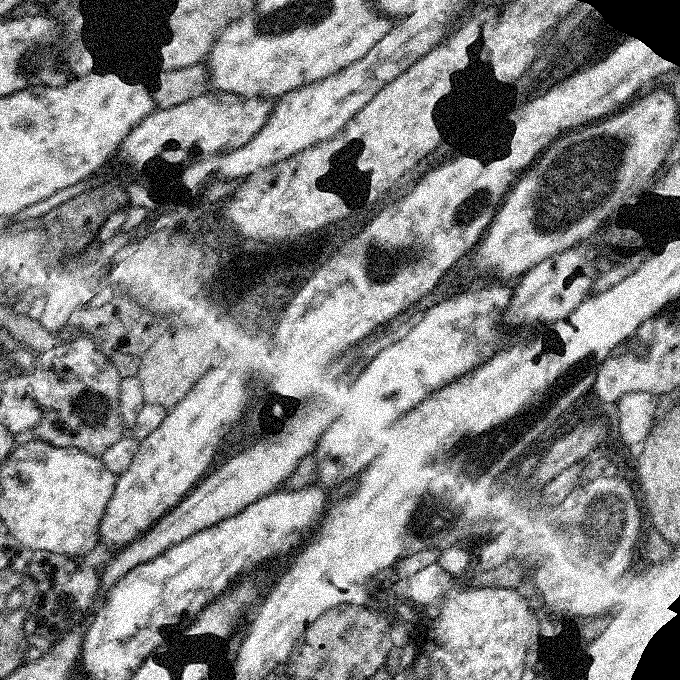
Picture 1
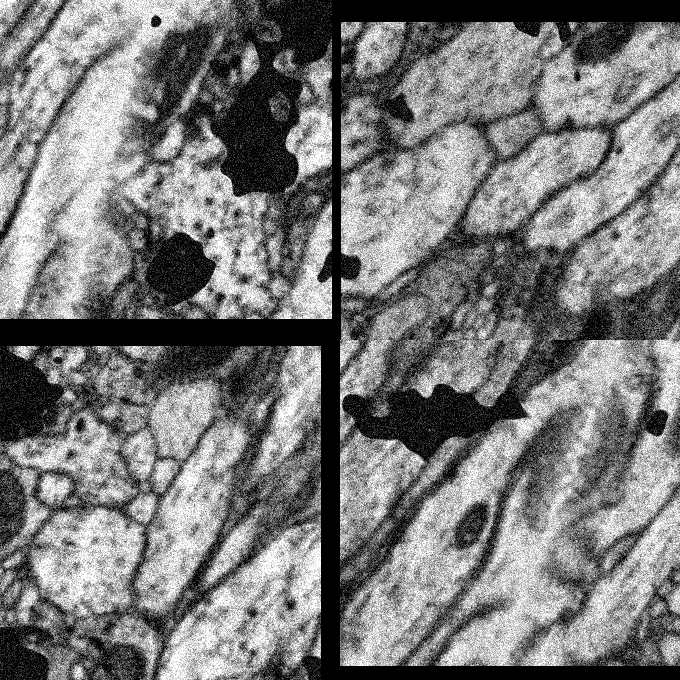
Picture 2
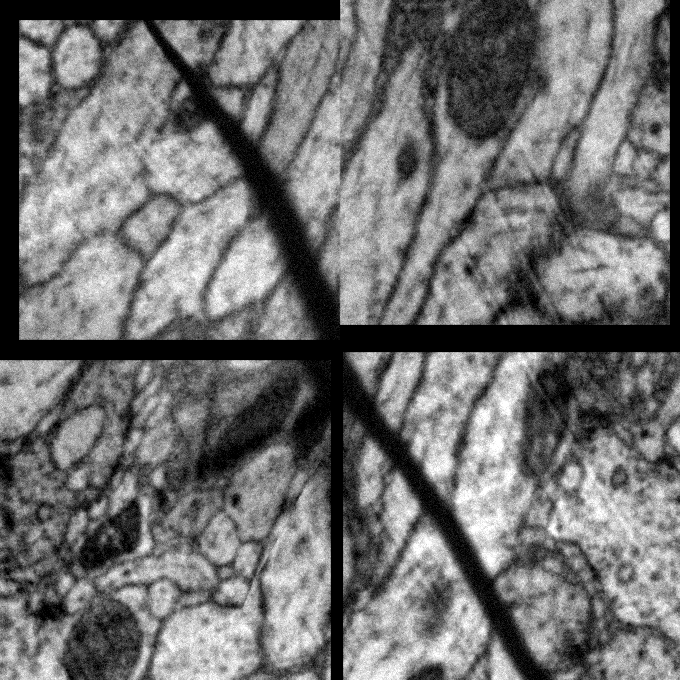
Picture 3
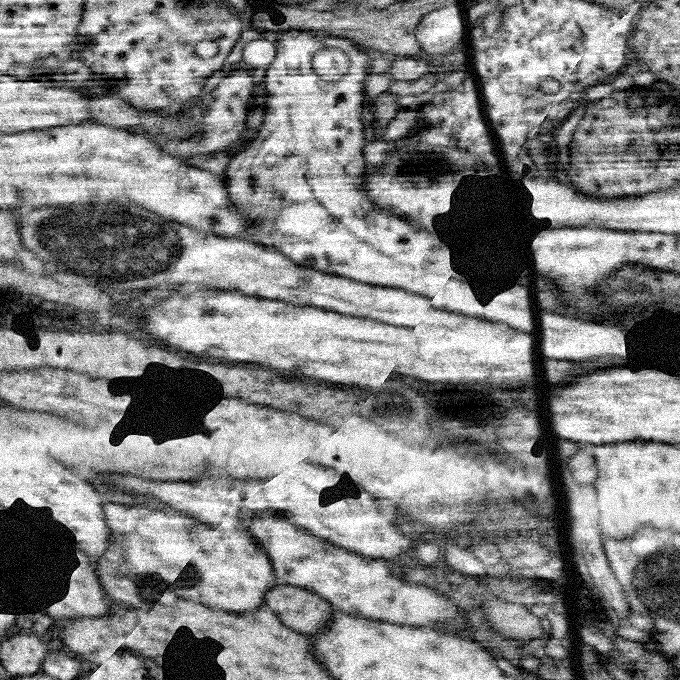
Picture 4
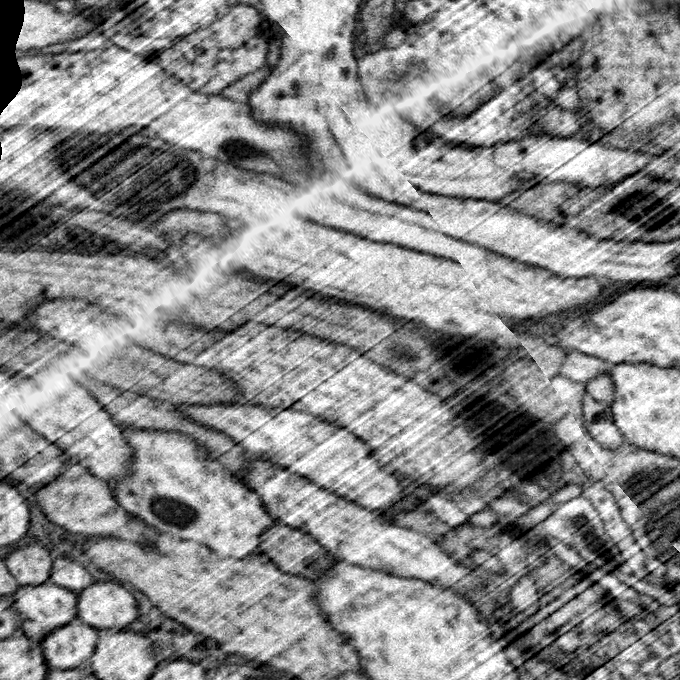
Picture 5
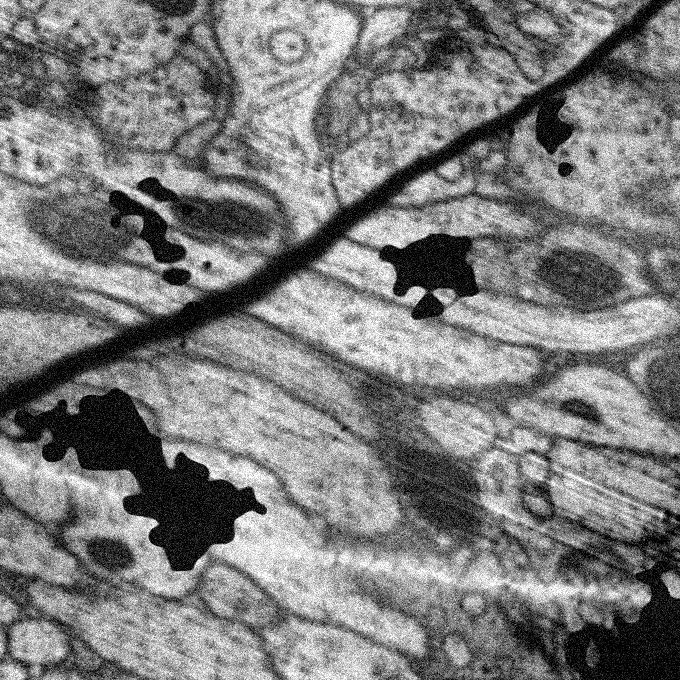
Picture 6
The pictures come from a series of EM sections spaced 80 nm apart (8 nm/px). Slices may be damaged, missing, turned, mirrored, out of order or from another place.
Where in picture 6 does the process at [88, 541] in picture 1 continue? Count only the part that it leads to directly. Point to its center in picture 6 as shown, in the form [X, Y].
[630, 497]

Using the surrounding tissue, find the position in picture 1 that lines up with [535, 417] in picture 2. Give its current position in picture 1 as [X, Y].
[551, 121]

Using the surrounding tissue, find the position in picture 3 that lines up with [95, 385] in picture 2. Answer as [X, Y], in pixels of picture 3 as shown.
[163, 488]

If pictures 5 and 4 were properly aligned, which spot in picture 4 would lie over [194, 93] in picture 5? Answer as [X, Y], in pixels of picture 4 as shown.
[176, 166]

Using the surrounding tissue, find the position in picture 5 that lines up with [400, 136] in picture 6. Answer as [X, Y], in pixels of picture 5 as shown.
[433, 52]

